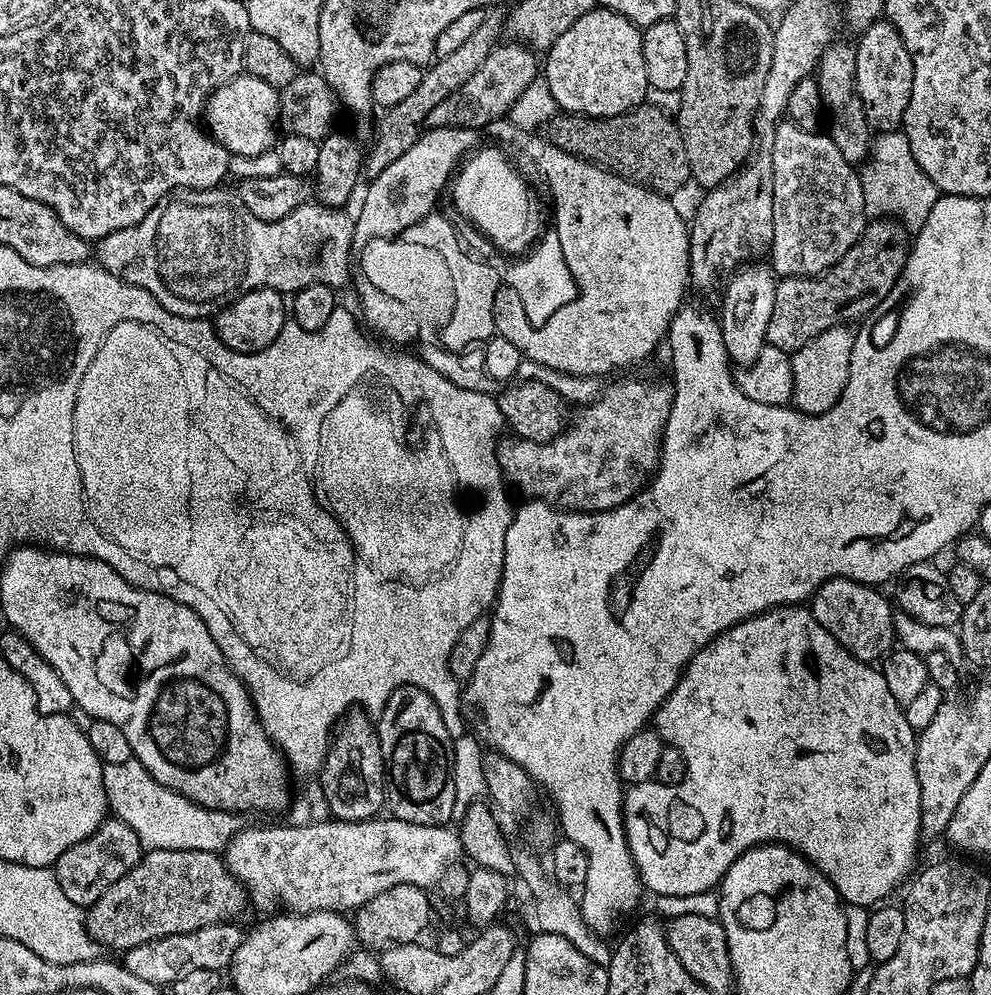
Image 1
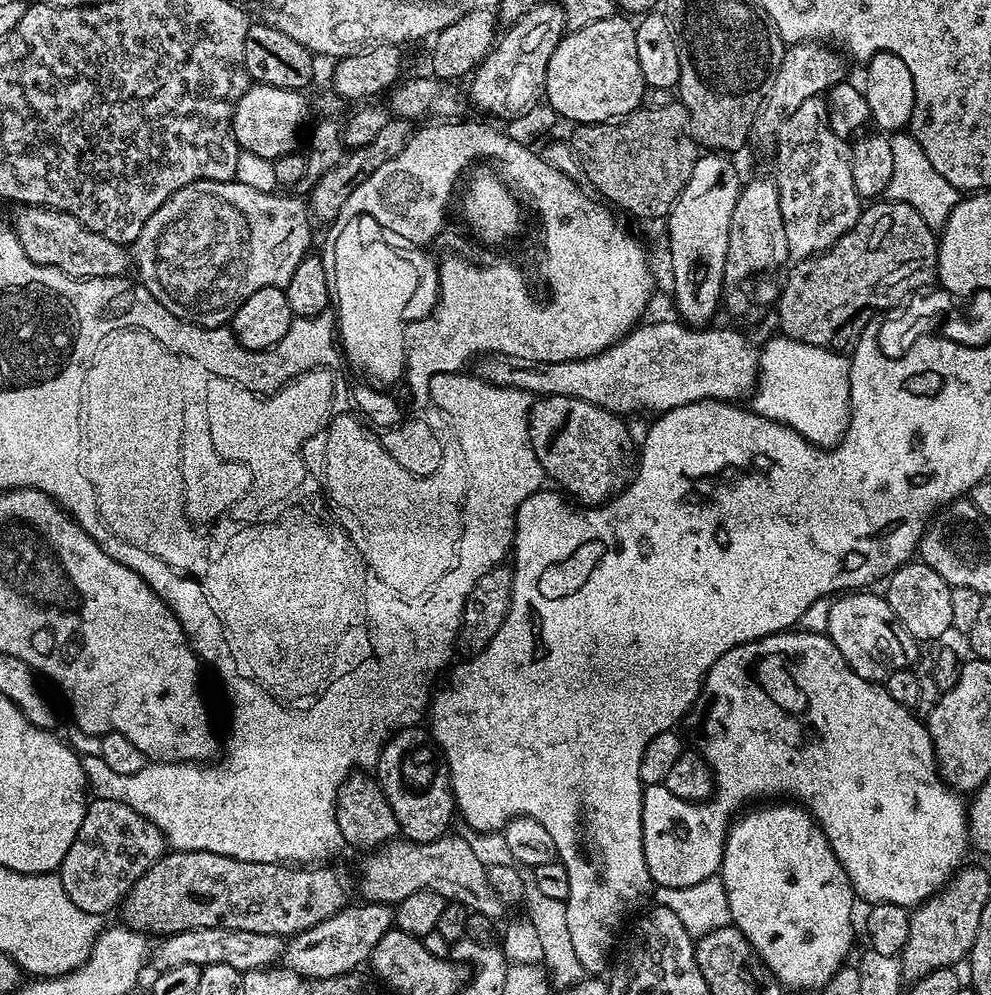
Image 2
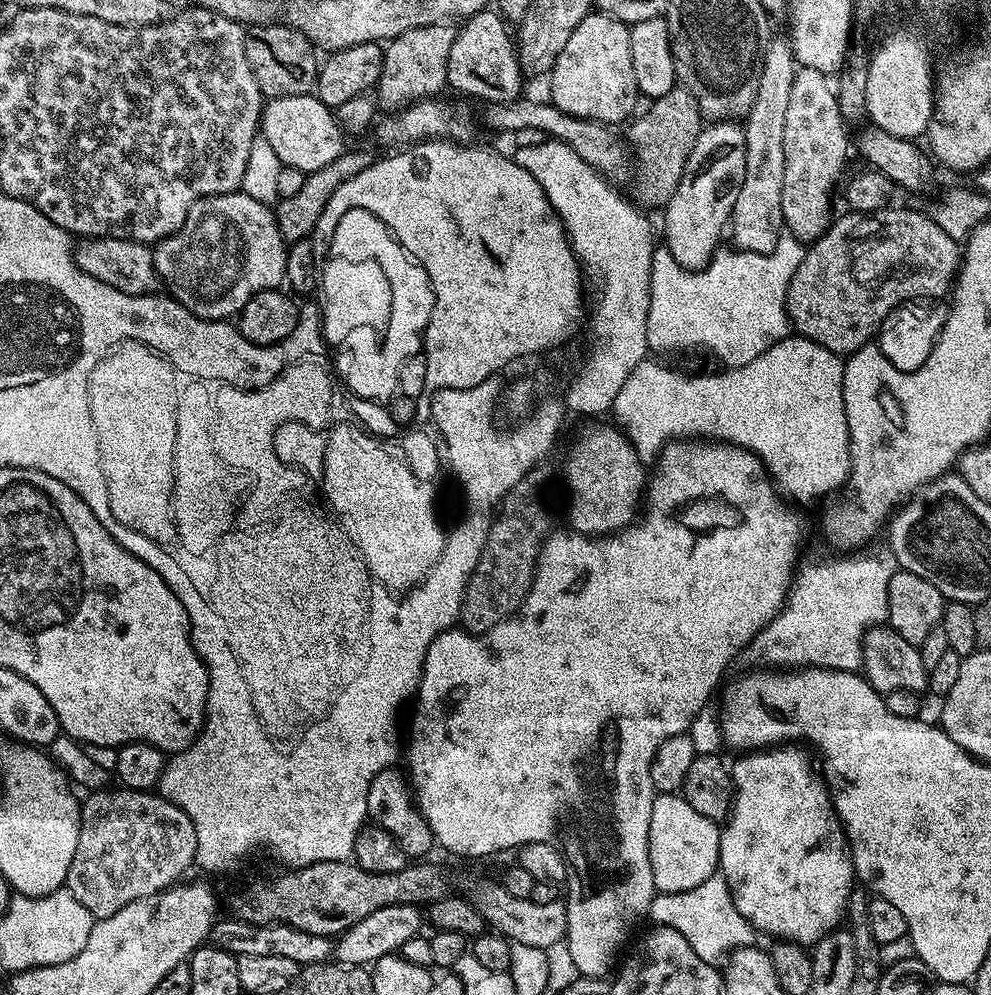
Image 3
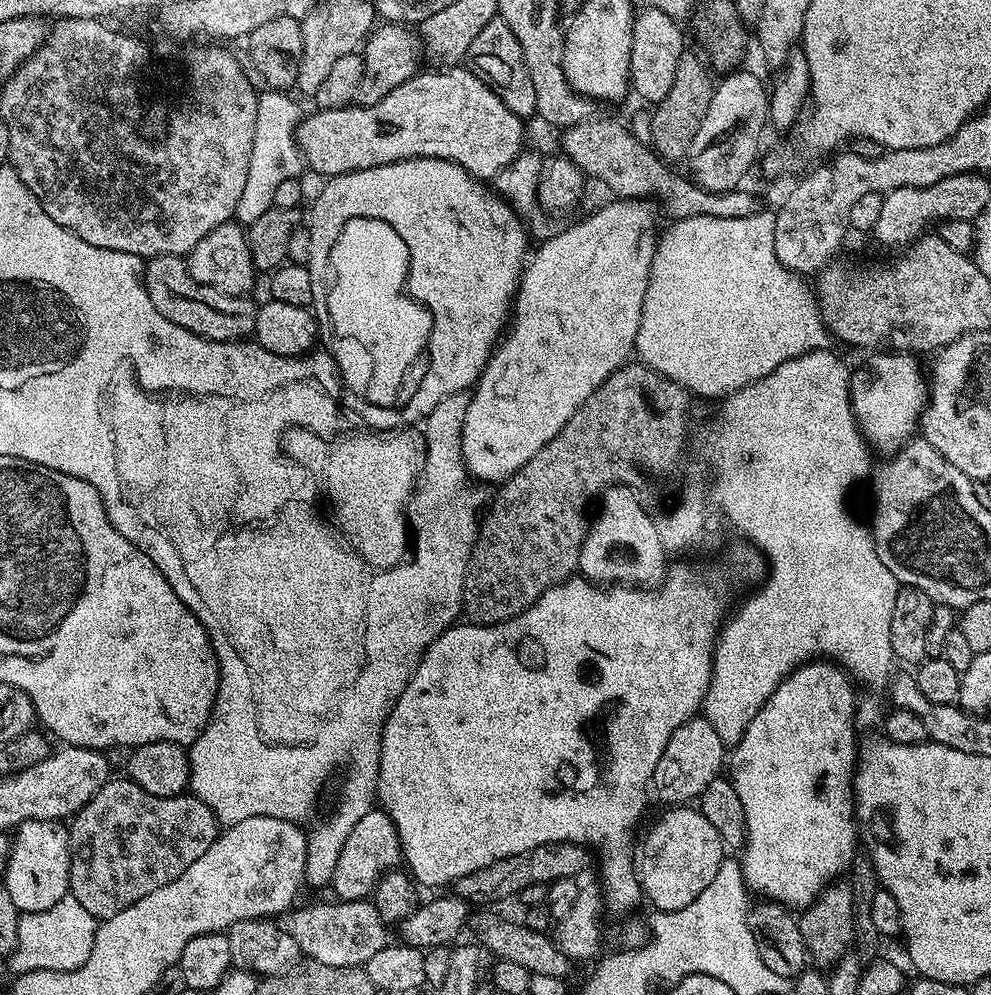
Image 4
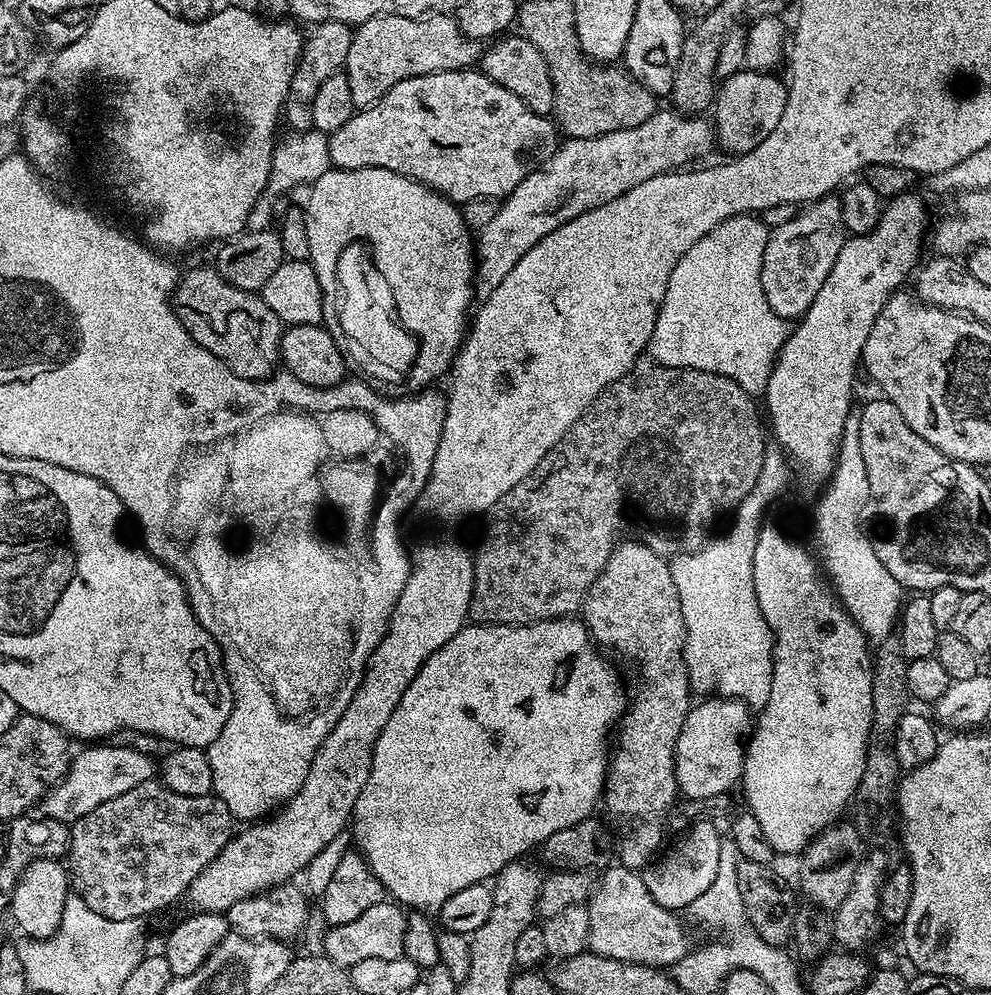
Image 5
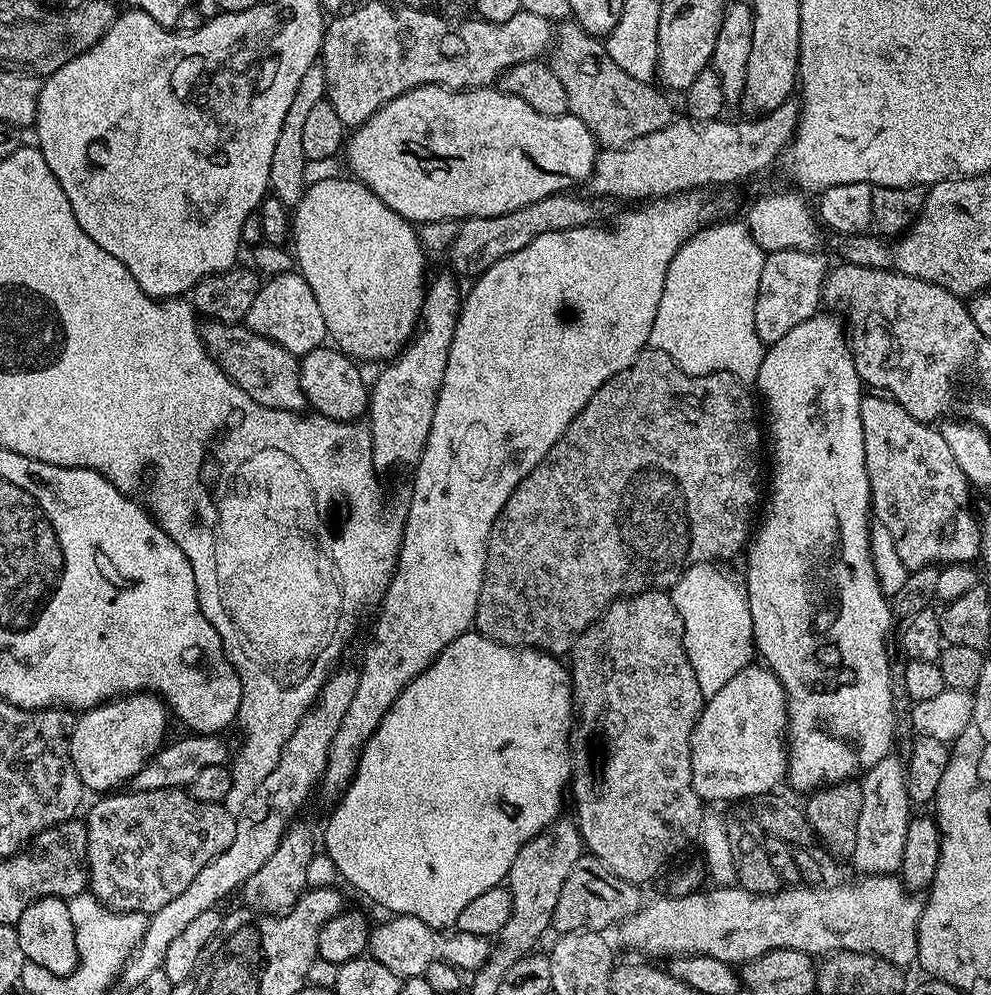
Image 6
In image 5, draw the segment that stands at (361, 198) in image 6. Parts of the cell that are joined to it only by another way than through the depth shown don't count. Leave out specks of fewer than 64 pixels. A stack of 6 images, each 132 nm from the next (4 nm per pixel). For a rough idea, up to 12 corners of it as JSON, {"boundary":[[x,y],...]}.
{"boundary":[[333,167],[302,208],[331,289],[365,240],[416,337],[406,384],[453,367],[473,307],[463,211],[385,168]]}

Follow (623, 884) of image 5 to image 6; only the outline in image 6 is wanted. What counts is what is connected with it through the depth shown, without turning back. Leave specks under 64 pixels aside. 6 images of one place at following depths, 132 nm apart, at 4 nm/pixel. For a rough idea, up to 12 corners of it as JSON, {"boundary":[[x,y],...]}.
{"boundary":[[899,875],[713,887],[645,903],[620,940],[743,966],[770,950],[915,965]]}

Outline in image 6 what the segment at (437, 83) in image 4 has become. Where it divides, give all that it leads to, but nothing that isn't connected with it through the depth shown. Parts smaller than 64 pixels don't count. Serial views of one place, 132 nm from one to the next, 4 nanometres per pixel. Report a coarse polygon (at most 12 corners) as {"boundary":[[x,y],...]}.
{"boundary":[[499,87],[410,90],[347,171],[419,226],[585,183],[577,116]]}

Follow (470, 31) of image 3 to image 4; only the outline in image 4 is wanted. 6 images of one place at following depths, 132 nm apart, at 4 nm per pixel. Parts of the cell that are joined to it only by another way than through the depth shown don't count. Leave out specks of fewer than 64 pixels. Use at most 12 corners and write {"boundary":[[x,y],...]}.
{"boundary":[[497,18],[470,42],[466,67],[515,116],[536,115],[514,30]]}

